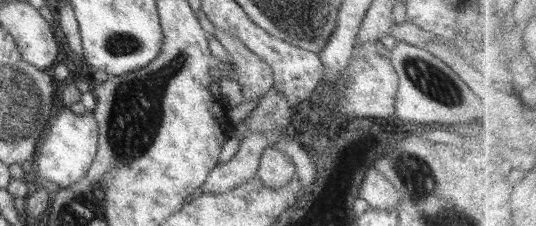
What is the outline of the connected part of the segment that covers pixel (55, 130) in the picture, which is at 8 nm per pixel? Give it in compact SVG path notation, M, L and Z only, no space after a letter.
M69 108L55 112L50 121L50 126L43 133L32 163L37 176L45 178L60 188L72 186L74 182L82 180L86 171L92 167L92 162L97 154L98 121L94 113L86 110L85 113L74 113Z

